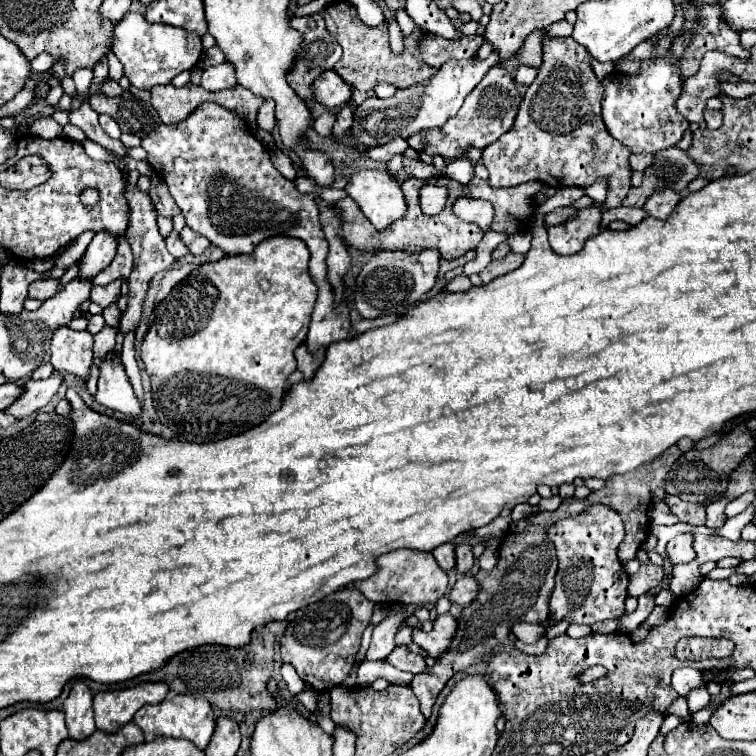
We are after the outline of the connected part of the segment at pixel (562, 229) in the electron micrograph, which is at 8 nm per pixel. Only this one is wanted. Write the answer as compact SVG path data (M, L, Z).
M600 208L580 210L576 218L548 228L550 246L556 254L576 254L584 246L584 242L600 232Z

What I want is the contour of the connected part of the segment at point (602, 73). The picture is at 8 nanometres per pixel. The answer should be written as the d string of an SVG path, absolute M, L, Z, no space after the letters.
M592 59L590 64L598 80L606 78L606 76L608 76L608 74L612 74L614 70L614 64L612 64L611 62L599 62L596 59Z

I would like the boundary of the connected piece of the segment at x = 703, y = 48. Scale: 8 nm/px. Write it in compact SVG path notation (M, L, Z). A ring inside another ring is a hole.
M686 4L684 16L686 16L686 30L694 32L692 42L688 44L680 60L680 72L684 74L684 80L698 72L700 60L708 50L722 50L738 58L748 58L748 50L744 50L738 42L740 34L724 24L718 4L700 8L692 8L692 4Z

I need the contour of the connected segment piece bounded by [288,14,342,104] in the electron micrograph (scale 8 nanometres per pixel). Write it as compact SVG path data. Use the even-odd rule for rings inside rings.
M310 14L310 16L300 16L300 18L292 18L292 26L304 34L304 42L296 54L296 68L292 70L292 74L288 76L288 82L290 86L296 90L298 96L302 96L306 102L312 102L316 104L316 98L314 98L314 92L312 92L312 84L314 80L326 72L326 70L332 70L334 64L340 60L342 56L342 48L340 44L328 34L326 26L324 26L324 18L322 14Z

